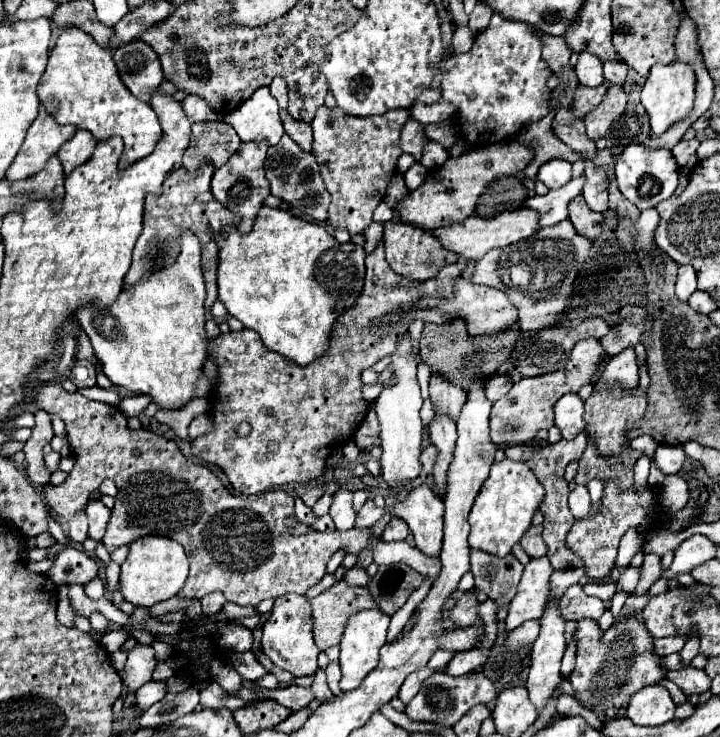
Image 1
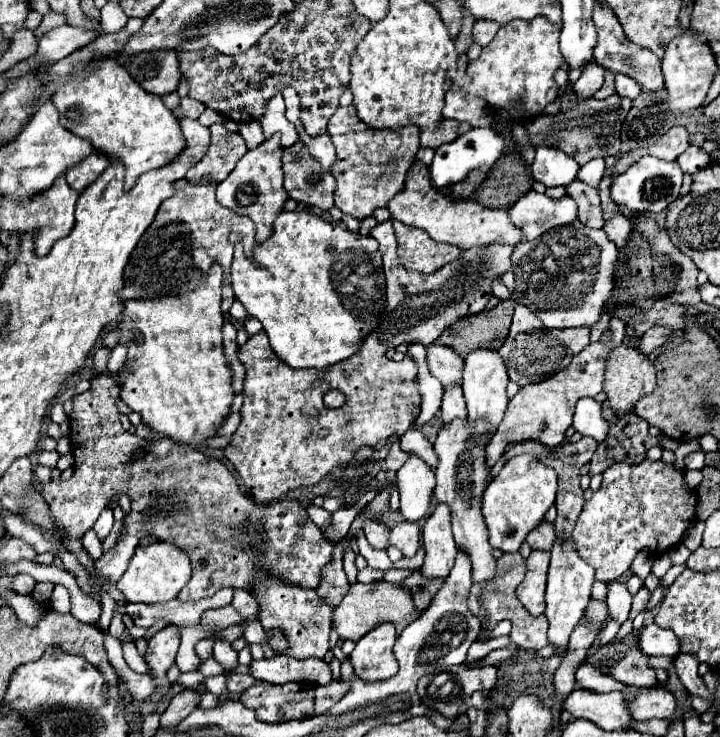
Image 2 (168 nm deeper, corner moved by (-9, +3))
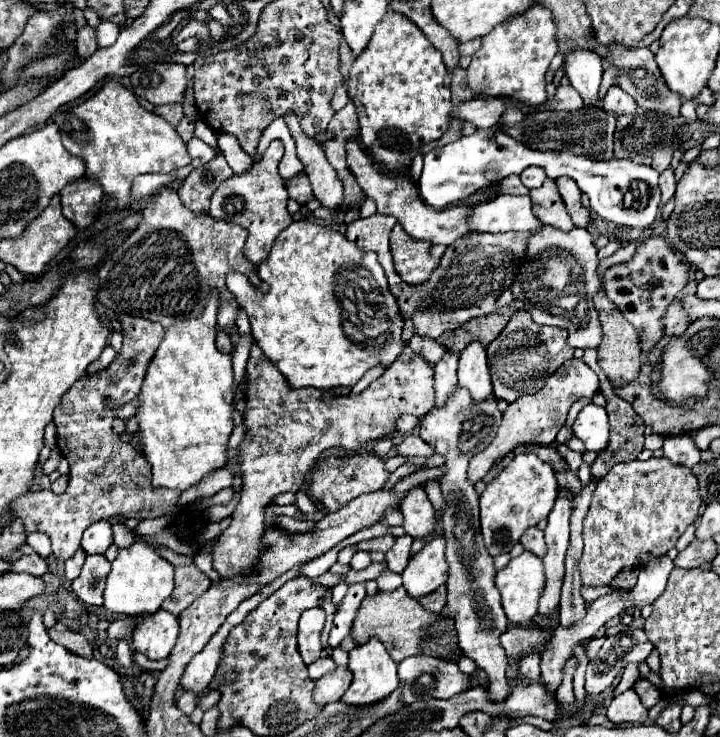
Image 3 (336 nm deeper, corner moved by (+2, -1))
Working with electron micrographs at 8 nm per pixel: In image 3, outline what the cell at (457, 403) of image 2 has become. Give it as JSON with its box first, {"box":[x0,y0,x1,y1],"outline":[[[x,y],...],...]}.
{"box":[434,354,458,406],"outline":[[[446,354],[434,368],[434,390],[436,390],[436,406],[444,406],[448,396],[456,390],[456,368],[458,368],[458,356]]]}

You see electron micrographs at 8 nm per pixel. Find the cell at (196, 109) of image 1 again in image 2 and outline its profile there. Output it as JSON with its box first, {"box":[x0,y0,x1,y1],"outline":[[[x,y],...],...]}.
{"box":[173,96,205,118],"outline":[[[185,96],[185,98],[181,98],[181,102],[179,102],[179,106],[173,110],[173,114],[177,116],[177,118],[199,118],[199,114],[205,110],[205,106],[201,104],[201,102],[197,102],[197,100],[193,100],[191,96]]]}

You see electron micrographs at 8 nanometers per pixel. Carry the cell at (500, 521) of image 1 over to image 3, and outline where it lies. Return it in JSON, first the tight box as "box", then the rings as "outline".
{"box":[480,452,558,556],"outline":[[[532,452],[516,454],[514,460],[480,494],[480,528],[486,550],[492,556],[510,552],[526,528],[536,526],[542,518],[550,514],[556,496],[558,484],[552,466],[542,462]]]}

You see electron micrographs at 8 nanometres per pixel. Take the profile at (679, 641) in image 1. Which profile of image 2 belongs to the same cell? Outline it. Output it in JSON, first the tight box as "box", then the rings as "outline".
{"box":[639,624,679,658],"outline":[[[657,624],[643,626],[639,632],[639,650],[645,652],[647,656],[671,656],[675,658],[679,654],[679,638],[671,632],[665,630]]]}

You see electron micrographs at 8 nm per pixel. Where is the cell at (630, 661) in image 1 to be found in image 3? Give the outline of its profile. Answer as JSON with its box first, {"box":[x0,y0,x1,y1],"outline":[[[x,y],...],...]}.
{"box":[634,680,662,708],"outline":[[[636,680],[634,690],[646,708],[652,708],[662,698],[662,692],[654,684],[650,684],[648,680]]]}

